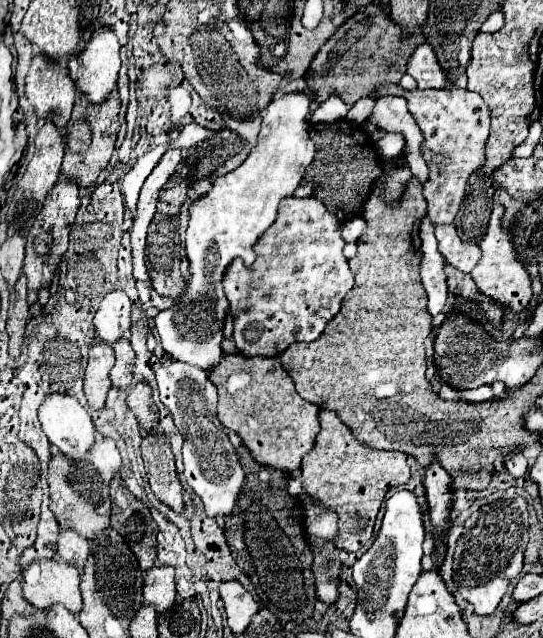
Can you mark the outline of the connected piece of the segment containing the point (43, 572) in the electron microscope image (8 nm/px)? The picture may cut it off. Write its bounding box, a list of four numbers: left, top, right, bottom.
[22,558,82,614]

